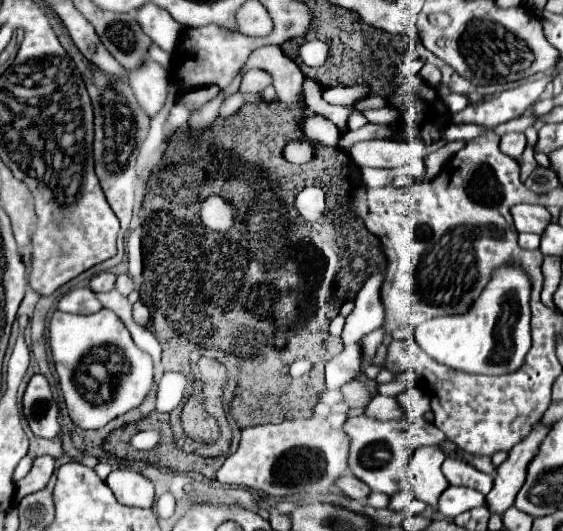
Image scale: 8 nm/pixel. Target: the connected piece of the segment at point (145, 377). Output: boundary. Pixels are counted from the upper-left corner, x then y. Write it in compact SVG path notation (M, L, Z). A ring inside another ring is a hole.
M108 308L90 316L76 316L56 310L50 320L50 350L56 374L60 378L62 396L66 400L72 422L80 428L102 428L116 416L136 408L152 388L152 358L136 348L124 322Z

